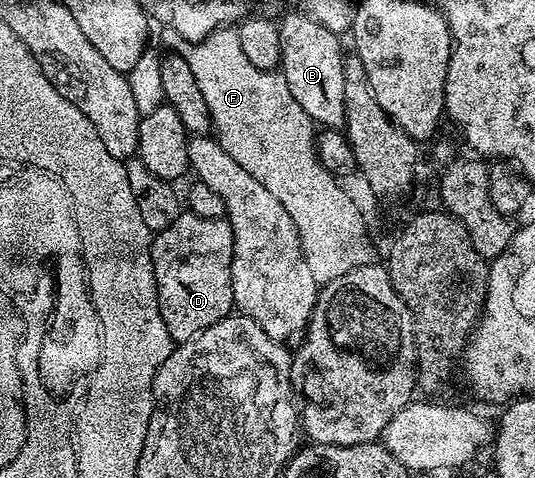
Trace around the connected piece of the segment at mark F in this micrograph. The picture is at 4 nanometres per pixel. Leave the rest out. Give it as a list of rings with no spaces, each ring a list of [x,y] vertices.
[[[232,29],[215,31],[201,43],[188,43],[185,48],[182,54],[186,65],[190,65],[190,73],[194,73],[194,81],[198,81],[198,89],[202,89],[202,97],[206,97],[215,138],[222,149],[234,157],[234,161],[238,161],[251,177],[274,193],[283,208],[290,213],[314,281],[323,285],[342,277],[342,273],[350,273],[350,269],[358,269],[373,262],[372,239],[366,233],[365,223],[358,217],[349,198],[342,193],[337,179],[318,161],[317,128],[306,109],[294,101],[294,93],[290,93],[290,85],[286,85],[283,74],[254,69],[254,65],[250,65],[249,59],[242,54],[242,45],[238,45],[238,37]]]

